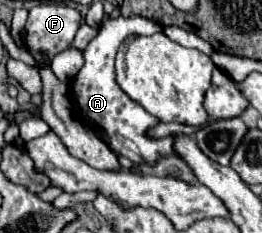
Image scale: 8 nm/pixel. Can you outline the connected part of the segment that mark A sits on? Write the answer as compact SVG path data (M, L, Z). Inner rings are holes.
M116 17L116 19L106 19L98 35L88 43L84 49L84 65L78 71L78 75L70 81L70 95L74 99L74 113L78 121L86 123L94 131L102 131L108 135L108 147L120 155L128 157L134 165L154 165L158 159L166 155L174 155L174 137L162 137L162 139L152 139L148 131L156 127L160 121L154 119L148 111L144 111L136 101L132 101L116 83L114 79L114 57L118 53L118 47L122 41L130 35L154 35L160 33L164 27L144 19L144 17Z

